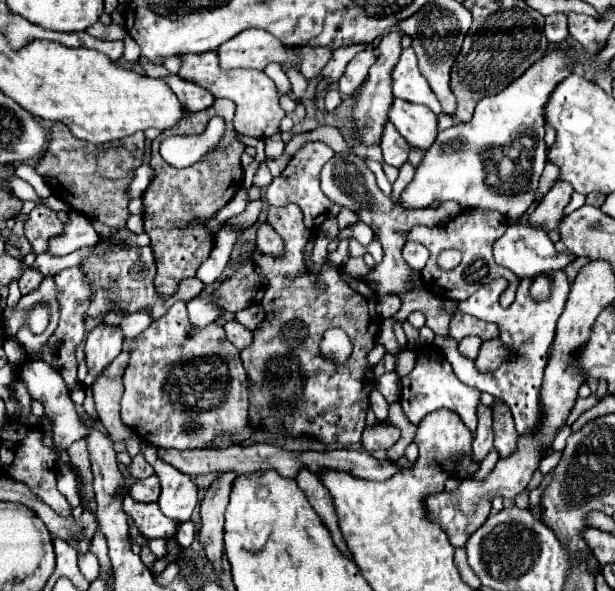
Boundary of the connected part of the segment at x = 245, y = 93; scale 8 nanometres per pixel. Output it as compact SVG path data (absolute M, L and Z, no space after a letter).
M207 51L207 53L179 53L181 59L181 69L179 75L203 89L207 89L215 99L227 97L235 103L235 119L233 127L235 131L257 137L257 139L267 139L273 133L279 133L279 123L285 117L285 111L279 105L279 95L275 89L275 83L257 69L231 69L223 71L217 63L219 55L217 51Z

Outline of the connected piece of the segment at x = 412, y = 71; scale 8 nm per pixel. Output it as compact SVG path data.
M403 49L401 59L393 71L393 93L409 103L419 103L429 107L433 113L441 113L441 105L435 97L435 93L431 91L427 79L421 75L419 67L417 67L417 57L415 51Z

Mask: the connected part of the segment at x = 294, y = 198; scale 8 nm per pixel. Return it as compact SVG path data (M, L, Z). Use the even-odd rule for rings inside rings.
M311 141L311 143L305 143L289 161L289 165L285 167L285 171L275 177L271 181L271 185L267 187L265 191L265 199L269 205L289 205L289 203L295 203L299 205L299 209L303 211L303 223L305 227L309 229L317 229L325 219L329 217L337 217L339 213L339 207L335 207L321 191L319 187L319 171L321 167L333 157L333 149L327 147L325 143L321 141Z

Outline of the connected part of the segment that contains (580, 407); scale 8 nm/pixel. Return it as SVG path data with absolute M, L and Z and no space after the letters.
M591 393L591 397L587 397L587 399L579 399L579 401L575 403L575 407L573 407L573 411L571 411L571 415L569 415L569 425L573 425L573 423L577 421L577 417L579 417L583 411L591 409L591 407L593 407L593 405L597 405L597 403L599 403L597 393Z

